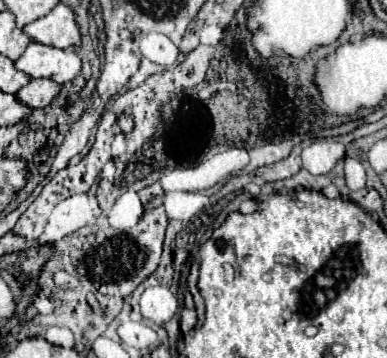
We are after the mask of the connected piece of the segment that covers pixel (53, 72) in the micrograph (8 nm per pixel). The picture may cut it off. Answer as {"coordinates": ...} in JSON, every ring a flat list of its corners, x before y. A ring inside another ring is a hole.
{"coordinates":[[30,42,26,52,16,60,16,68,26,72,30,78,50,78,58,84,66,84,78,76,82,62,74,48,62,50]]}

